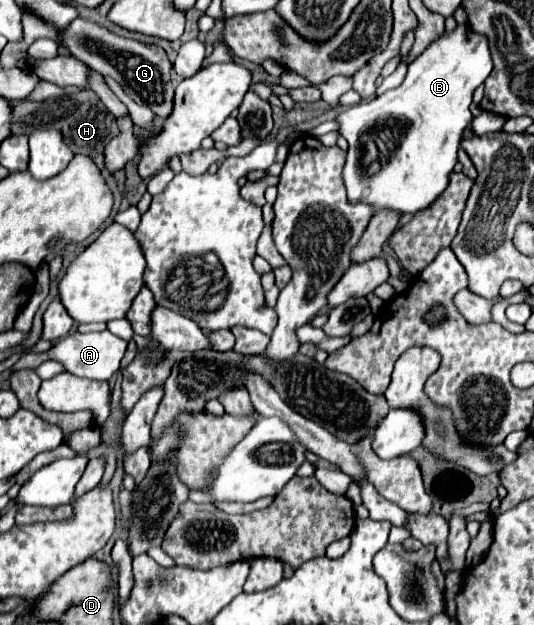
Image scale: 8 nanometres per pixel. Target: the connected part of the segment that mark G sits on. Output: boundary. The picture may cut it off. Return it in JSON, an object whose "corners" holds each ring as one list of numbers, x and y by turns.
{"corners":[[77,17,69,29,65,29,65,37,61,37,65,45,69,45,69,51,83,61,85,65,97,69,101,75,113,77,123,91,139,105,147,105,155,115,167,117,173,109,173,103,165,103,165,85,167,85,167,73,171,73,171,63,165,55,165,51,157,45,143,45,133,39,123,39,113,33,109,33,105,27,99,27,87,19]]}

